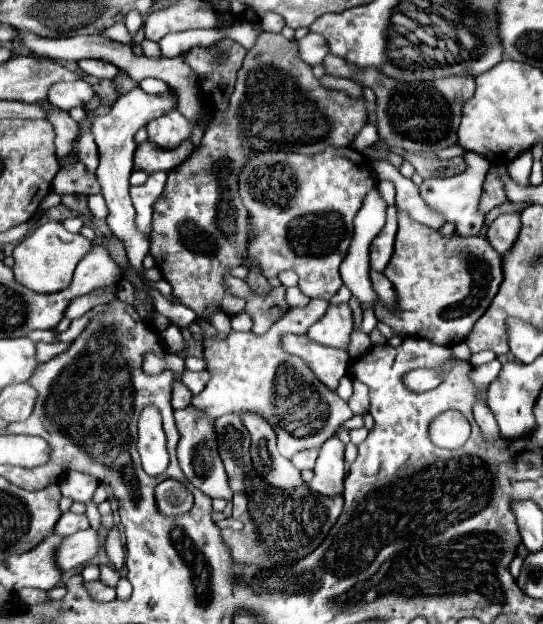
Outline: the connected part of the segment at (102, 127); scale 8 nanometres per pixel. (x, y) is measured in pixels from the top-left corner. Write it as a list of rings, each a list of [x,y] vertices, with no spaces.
[[[135,87],[129,93],[121,95],[107,115],[95,115],[91,119],[91,131],[95,135],[95,143],[101,153],[101,161],[97,167],[97,179],[101,183],[101,193],[109,207],[107,223],[109,223],[109,229],[125,243],[129,263],[139,275],[143,275],[143,257],[149,253],[149,241],[143,233],[137,233],[135,209],[133,209],[133,203],[129,197],[129,175],[133,171],[133,153],[135,153],[133,137],[149,121],[163,117],[165,113],[173,111],[175,107],[177,107],[177,97],[173,91],[169,91],[165,95],[149,95],[141,87]]]

